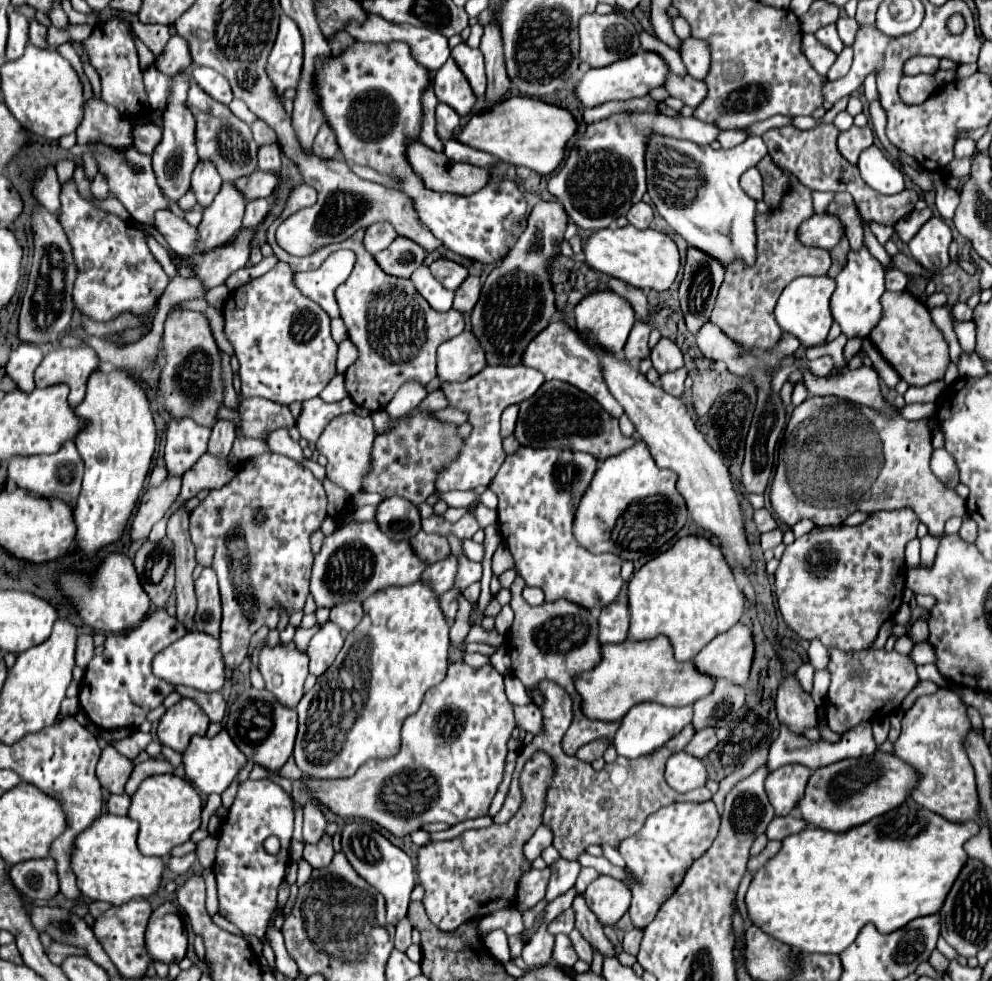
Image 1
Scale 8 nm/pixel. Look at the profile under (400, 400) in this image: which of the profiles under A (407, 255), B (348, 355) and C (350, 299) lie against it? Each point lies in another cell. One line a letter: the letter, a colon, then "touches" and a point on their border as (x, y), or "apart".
A: apart
B: apart
C: touches (401, 386)

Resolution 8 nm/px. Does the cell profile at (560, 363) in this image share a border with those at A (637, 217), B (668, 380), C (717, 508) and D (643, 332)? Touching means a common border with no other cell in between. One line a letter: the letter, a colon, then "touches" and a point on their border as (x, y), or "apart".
A: apart
B: apart
C: touches (605, 380)
D: apart

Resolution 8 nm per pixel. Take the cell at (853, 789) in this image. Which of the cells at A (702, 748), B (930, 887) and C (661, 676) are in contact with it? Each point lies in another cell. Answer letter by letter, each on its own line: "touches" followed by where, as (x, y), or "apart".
A: apart
B: touches (856, 825)
C: apart

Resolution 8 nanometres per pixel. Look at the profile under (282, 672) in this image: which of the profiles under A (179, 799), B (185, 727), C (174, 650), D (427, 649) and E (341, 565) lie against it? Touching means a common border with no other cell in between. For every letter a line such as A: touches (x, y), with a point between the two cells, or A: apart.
A: apart
B: apart
C: apart
D: touches (300, 699)
E: apart

